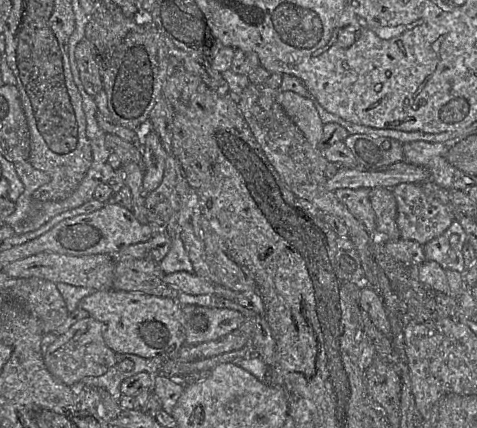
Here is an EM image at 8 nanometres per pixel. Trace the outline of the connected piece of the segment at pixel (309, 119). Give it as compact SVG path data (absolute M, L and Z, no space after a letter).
M279 90L277 102L302 132L306 140L318 147L323 135L324 123L312 100L292 91Z

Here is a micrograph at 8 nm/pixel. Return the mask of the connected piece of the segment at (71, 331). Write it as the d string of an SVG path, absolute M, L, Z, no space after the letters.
M88 316L75 322L59 335L43 354L47 370L67 385L74 385L87 376L103 375L114 363L115 352L104 342L103 324Z

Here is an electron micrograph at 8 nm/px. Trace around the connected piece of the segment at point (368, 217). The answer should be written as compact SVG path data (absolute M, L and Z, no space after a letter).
M342 188L334 191L334 194L350 213L363 224L365 229L373 235L376 232L376 217L369 199L370 190Z

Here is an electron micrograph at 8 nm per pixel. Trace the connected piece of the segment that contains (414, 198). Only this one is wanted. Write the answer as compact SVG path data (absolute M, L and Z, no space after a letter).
M402 183L392 189L397 203L400 238L425 245L443 234L454 221L452 212L427 195L420 184Z

